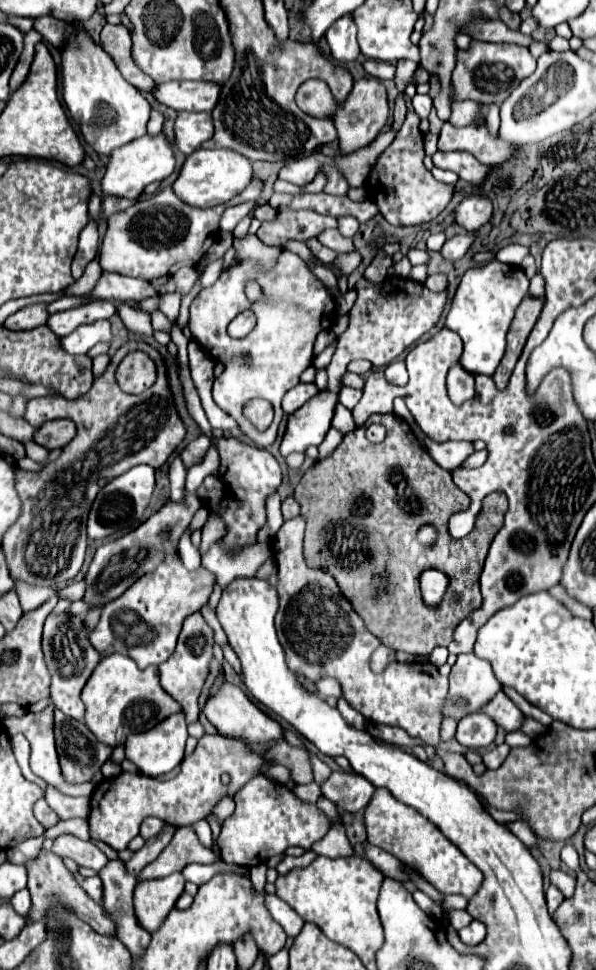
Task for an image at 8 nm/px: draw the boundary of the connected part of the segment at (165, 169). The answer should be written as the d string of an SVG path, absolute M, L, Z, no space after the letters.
M161 131L159 135L143 135L143 139L135 139L135 143L127 143L127 147L117 147L109 155L107 173L101 181L105 195L123 195L123 197L139 197L143 189L153 181L167 179L175 169L175 155L167 135Z

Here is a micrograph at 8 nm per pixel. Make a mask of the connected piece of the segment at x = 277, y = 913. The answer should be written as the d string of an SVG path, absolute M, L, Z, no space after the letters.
M267 895L265 903L267 903L267 909L269 909L271 917L285 929L285 933L289 937L297 937L304 926L303 919L277 895Z

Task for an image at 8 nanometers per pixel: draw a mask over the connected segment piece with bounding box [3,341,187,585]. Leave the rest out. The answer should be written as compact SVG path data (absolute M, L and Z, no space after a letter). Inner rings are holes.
M127 341L125 345L121 345L119 351L111 357L105 373L101 377L93 379L93 387L85 397L75 399L75 401L69 401L63 397L53 397L53 395L35 397L35 399L29 399L27 415L23 415L23 417L33 427L41 427L45 421L51 421L51 419L71 419L77 425L77 433L75 433L75 439L71 439L71 443L67 443L63 447L63 453L53 463L43 467L41 471L17 469L15 489L19 491L19 499L21 499L23 507L21 507L19 519L15 521L15 527L11 527L11 531L7 531L7 535L3 535L3 549L5 549L7 565L9 565L13 579L23 579L33 585L65 585L69 579L73 579L79 573L83 559L85 559L87 515L89 515L91 503L95 501L95 495L99 493L99 485L97 485L99 477L101 475L103 477L121 475L139 463L147 463L147 465L159 469L171 457L171 453L183 443L187 429L175 409L173 393L169 389L167 359L145 341ZM135 349L149 353L157 361L159 375L157 375L157 383L151 389L147 389L139 395L129 395L119 389L119 385L115 381L115 371L117 371L119 361L129 351L135 351Z

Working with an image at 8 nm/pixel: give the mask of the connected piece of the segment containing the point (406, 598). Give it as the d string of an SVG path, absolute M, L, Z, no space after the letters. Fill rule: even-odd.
M371 415L363 427L347 433L331 457L327 457L323 463L315 463L301 477L293 497L301 505L301 515L307 521L303 539L305 563L309 567L323 567L335 575L343 597L347 597L347 601L355 607L355 613L363 617L367 629L383 645L411 655L429 655L439 645L447 647L453 639L455 627L481 605L479 575L493 535L503 527L507 497L503 493L491 493L485 497L479 517L475 519L475 529L465 539L451 539L447 533L447 519L461 509L469 509L469 497L455 487L451 473L443 471L431 459L431 455L417 441L413 429L399 415ZM371 423L381 423L387 429L381 443L371 443L365 437L365 429ZM423 525L433 525L439 531L439 539L431 547L421 547L417 541L417 531ZM425 569L437 569L449 577L449 587L435 609L427 607L421 597L419 575ZM455 595L461 599L455 601Z

